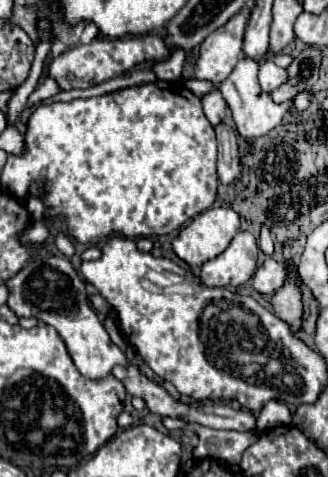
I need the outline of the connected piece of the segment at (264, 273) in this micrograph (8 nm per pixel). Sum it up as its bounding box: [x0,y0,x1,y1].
[253,258,285,294]

